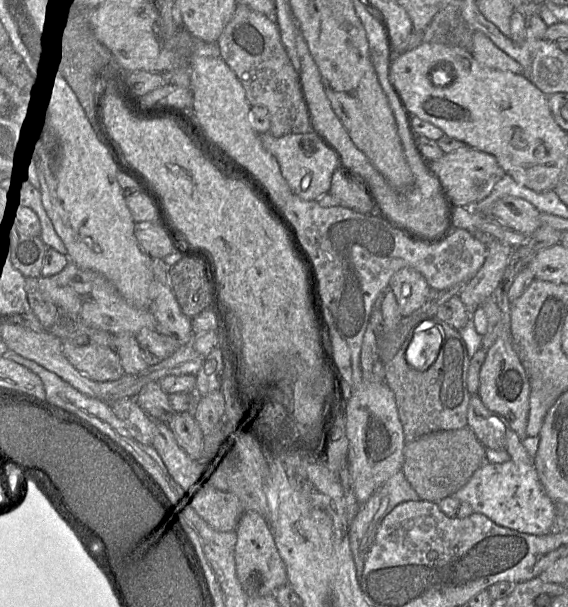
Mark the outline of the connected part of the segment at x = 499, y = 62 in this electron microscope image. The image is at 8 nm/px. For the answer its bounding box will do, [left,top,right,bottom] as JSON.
[470,30,523,74]

